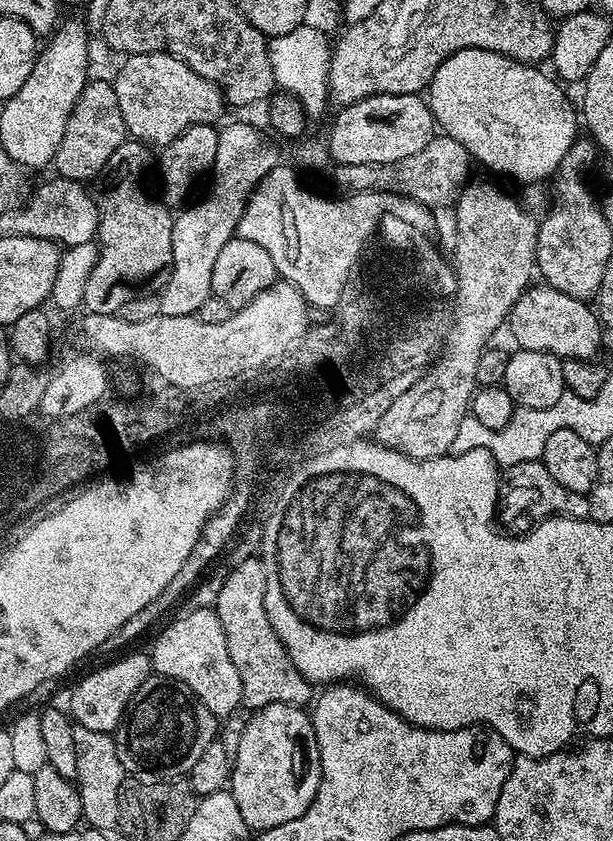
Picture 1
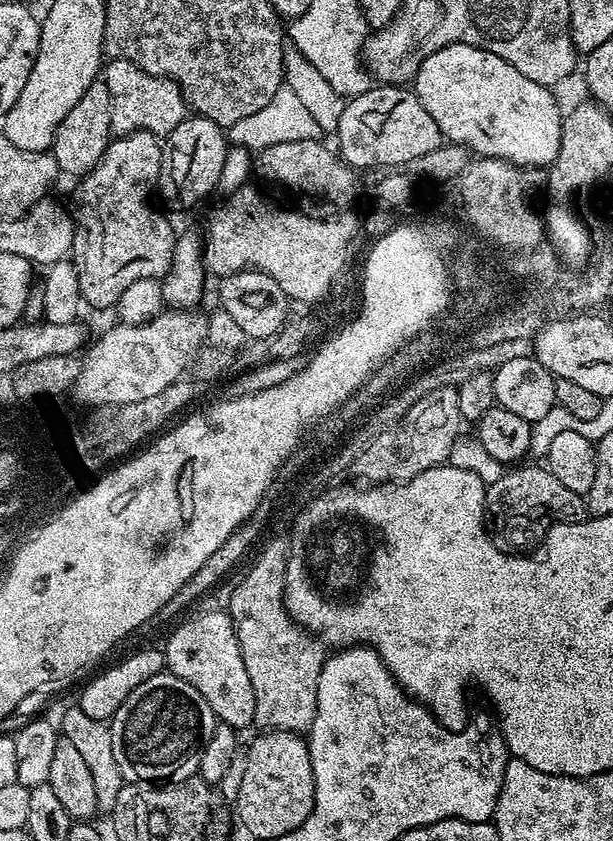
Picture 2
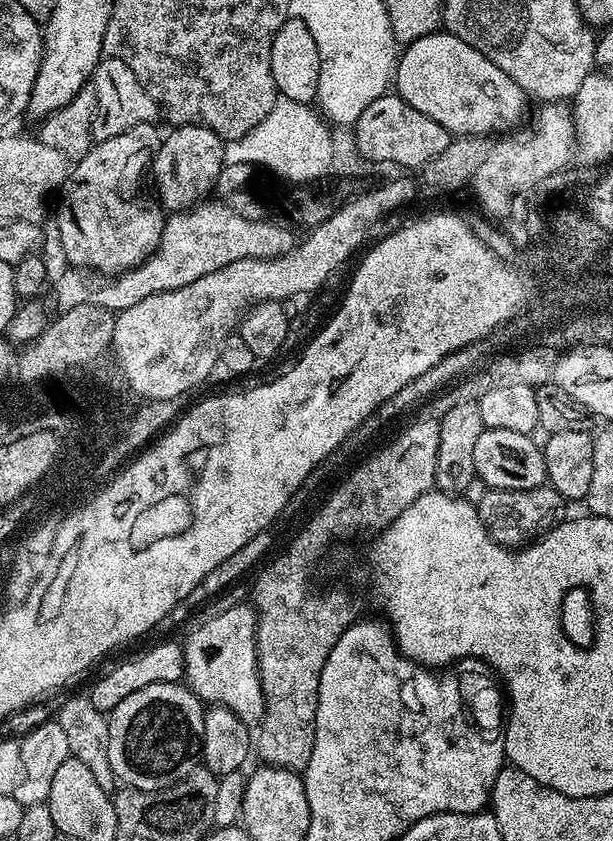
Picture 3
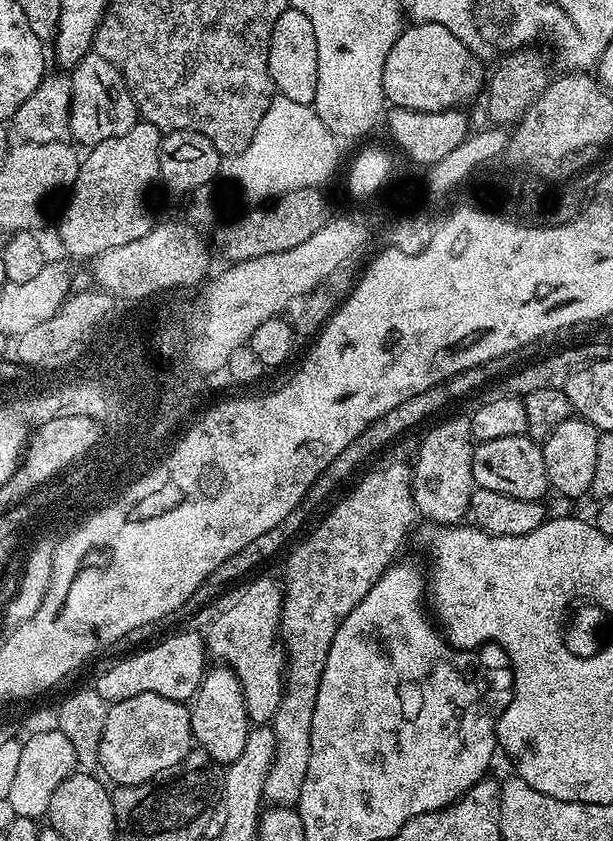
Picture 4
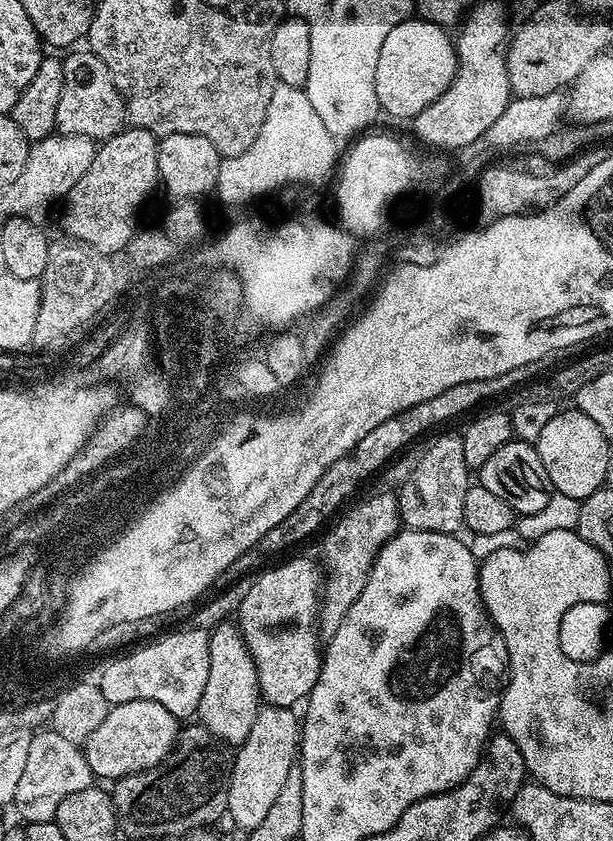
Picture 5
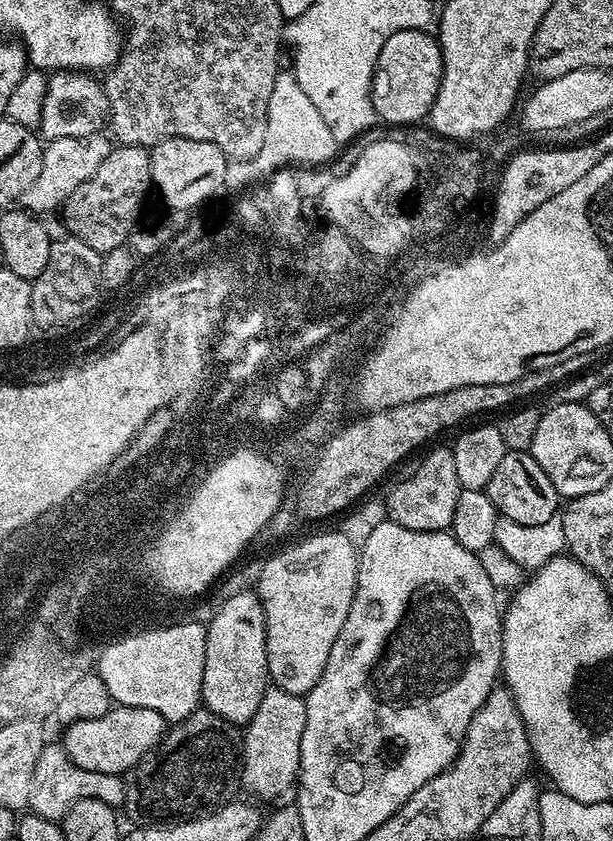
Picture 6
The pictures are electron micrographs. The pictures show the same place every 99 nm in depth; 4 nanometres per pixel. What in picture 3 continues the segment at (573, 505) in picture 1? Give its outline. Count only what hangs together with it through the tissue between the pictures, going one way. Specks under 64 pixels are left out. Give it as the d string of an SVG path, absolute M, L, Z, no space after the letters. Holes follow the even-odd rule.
M542 483L537 488L528 490L498 490L493 488L483 494L485 496L478 500L480 521L490 539L496 544L501 544L504 548L519 550L529 544L536 543L551 528L555 528L561 519L560 504L562 505L562 498L547 483Z

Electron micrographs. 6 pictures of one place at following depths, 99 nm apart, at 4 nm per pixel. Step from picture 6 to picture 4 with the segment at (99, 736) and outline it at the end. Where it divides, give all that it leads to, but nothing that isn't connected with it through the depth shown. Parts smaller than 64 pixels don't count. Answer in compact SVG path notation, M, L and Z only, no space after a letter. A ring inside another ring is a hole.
M134 694L134 698L126 698L122 702L111 705L106 714L106 726L102 726L102 742L100 743L98 764L101 769L104 767L103 775L116 786L147 784L179 769L187 761L188 753L194 748L188 710L187 703L162 698L162 694Z

